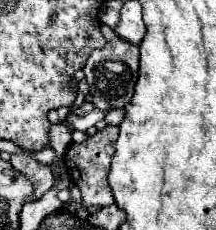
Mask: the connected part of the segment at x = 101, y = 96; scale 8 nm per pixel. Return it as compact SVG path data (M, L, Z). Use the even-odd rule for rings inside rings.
M101 25L101 33L105 35L107 45L101 51L93 51L85 65L85 81L89 83L89 93L93 95L93 105L97 109L123 109L131 97L137 83L137 69L139 69L139 47L133 43L125 43L113 35L109 25Z

